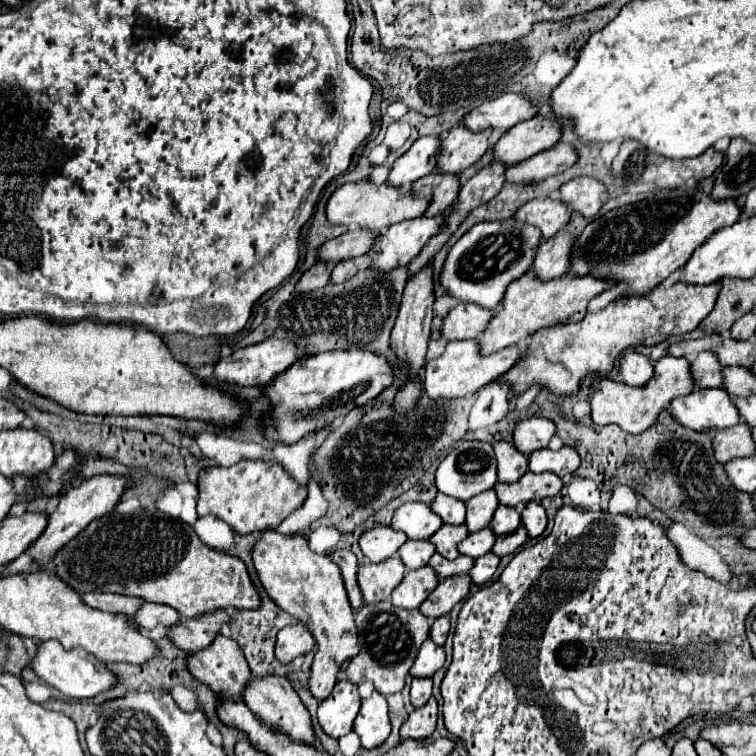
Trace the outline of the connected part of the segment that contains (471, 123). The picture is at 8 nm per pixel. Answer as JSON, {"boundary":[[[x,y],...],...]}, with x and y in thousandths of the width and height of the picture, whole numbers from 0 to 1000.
{"boundary":[[[664,124],[656,132],[646,132],[635,138],[632,143],[622,146],[611,156],[611,167],[616,167],[624,175],[635,172],[675,172],[680,164],[698,159],[709,151],[709,143],[693,130],[690,124]]]}

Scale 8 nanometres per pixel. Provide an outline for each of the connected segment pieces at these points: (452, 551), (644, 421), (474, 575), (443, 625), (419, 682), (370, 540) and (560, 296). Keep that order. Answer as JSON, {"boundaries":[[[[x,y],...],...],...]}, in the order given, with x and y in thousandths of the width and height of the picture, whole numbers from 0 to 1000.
{"boundaries":[[[[587,693],[571,712],[569,717],[577,720],[577,728],[590,735],[593,741],[601,741],[606,735],[606,720],[619,709],[619,698],[614,693],[598,696],[598,693]]],[[[881,471],[865,481],[865,497],[857,508],[852,511],[831,511],[825,505],[815,505],[807,500],[796,500],[788,513],[786,524],[780,529],[783,537],[783,556],[786,561],[817,561],[823,569],[831,574],[847,574],[849,569],[860,566],[873,545],[886,537],[886,532],[897,524],[907,524],[921,513],[915,505],[915,489],[913,479],[907,474],[894,474],[894,471]]],[[[646,730],[646,733],[640,733],[640,735],[635,735],[630,741],[627,751],[619,759],[622,759],[622,765],[624,765],[627,772],[640,772],[640,770],[646,770],[653,762],[659,746],[661,746],[661,738],[656,733]]],[[[582,815],[582,817],[574,820],[574,825],[571,825],[571,831],[569,831],[569,844],[571,844],[579,854],[585,854],[585,852],[590,849],[593,833],[595,833],[595,820],[593,820],[593,815]]],[[[548,897],[545,913],[542,913],[542,923],[545,923],[548,937],[561,934],[569,921],[571,921],[571,897]]],[[[497,696],[479,706],[476,725],[489,743],[500,746],[521,735],[534,717],[537,717],[534,706],[519,701],[519,696]]],[[[696,360],[693,365],[688,365],[669,381],[669,389],[667,389],[656,415],[651,418],[640,442],[632,447],[635,468],[651,468],[656,463],[680,458],[714,434],[725,434],[725,431],[772,421],[775,402],[788,389],[804,384],[807,378],[810,378],[807,373],[788,370],[783,365],[751,365],[751,362],[733,368],[730,373],[714,373],[704,360]]]]}

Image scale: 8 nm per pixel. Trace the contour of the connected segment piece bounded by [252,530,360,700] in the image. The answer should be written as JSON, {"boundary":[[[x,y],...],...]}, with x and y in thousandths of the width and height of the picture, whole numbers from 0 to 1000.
{"boundary":[[[365,701],[349,704],[347,714],[339,717],[333,735],[344,770],[360,794],[384,815],[394,817],[415,841],[418,865],[410,889],[410,913],[421,926],[434,923],[452,876],[468,870],[476,860],[468,812],[450,765],[450,751],[434,738],[434,733],[418,733],[410,728],[402,709],[376,709]]]}

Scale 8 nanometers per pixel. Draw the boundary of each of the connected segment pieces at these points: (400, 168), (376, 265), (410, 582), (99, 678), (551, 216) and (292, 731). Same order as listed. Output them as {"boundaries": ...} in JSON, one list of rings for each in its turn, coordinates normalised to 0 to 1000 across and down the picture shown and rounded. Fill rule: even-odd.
{"boundaries":[[[[579,180],[553,183],[542,193],[542,198],[521,214],[521,220],[513,230],[513,243],[516,246],[540,246],[540,243],[550,241],[553,235],[569,230],[577,220],[574,204],[579,201],[579,193],[582,193]]],[[[593,278],[577,288],[548,288],[529,296],[516,299],[508,310],[500,310],[492,328],[487,331],[489,354],[495,357],[519,357],[526,352],[537,352],[558,325],[579,310]]],[[[571,749],[540,754],[534,767],[519,783],[519,799],[534,807],[548,807],[566,791],[566,786],[579,775],[579,770],[582,765],[571,754]]],[[[61,847],[61,849],[50,852],[48,865],[40,873],[40,881],[50,897],[56,897],[61,905],[66,905],[69,910],[79,913],[82,918],[87,918],[93,923],[122,923],[153,902],[151,892],[138,878],[124,873],[114,860],[108,860],[108,857],[85,860],[79,854],[79,849],[74,849],[74,847]]],[[[709,262],[688,272],[680,283],[683,291],[709,299],[717,307],[717,315],[730,315],[738,304],[743,304],[754,291],[754,278],[738,262]]],[[[352,894],[352,897],[333,897],[333,907],[323,913],[323,929],[325,934],[360,966],[370,966],[370,971],[381,971],[381,976],[392,976],[394,981],[402,981],[407,987],[418,984],[418,971],[413,963],[413,950],[405,934],[397,929],[394,918],[389,915],[386,905],[376,894]]]]}

